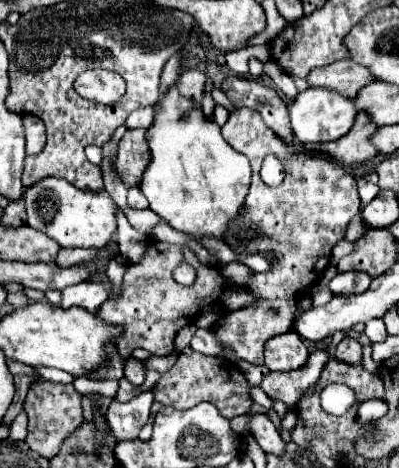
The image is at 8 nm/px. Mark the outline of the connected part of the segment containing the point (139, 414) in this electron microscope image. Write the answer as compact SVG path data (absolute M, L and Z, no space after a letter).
M141 393L129 403L119 403L117 399L111 401L107 409L107 421L117 437L117 441L135 441L141 427L149 419L149 409L153 405L153 393Z

